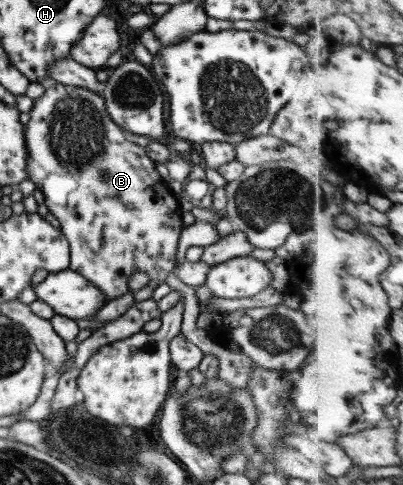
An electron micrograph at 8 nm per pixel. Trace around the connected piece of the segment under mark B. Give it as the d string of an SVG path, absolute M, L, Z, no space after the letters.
M55 83L53 87L43 90L41 96L32 99L32 106L28 112L29 120L24 125L25 149L27 149L27 158L25 158L25 171L29 173L28 179L35 183L35 187L42 192L44 204L48 212L59 222L59 229L68 241L69 267L71 271L77 272L82 279L91 283L104 296L104 304L112 299L118 298L129 292L128 281L129 276L138 271L143 271L149 276L149 283L141 283L141 285L131 291L133 293L134 302L144 301L152 297L153 291L157 285L164 283L169 272L175 267L177 261L176 249L177 239L179 239L180 231L183 226L181 224L182 210L179 208L178 200L169 189L168 182L163 181L157 173L155 162L149 159L143 150L143 147L136 145L131 141L127 141L127 134L116 124L107 114L104 99L99 93L92 92L83 87L75 87L71 85L62 85Z

